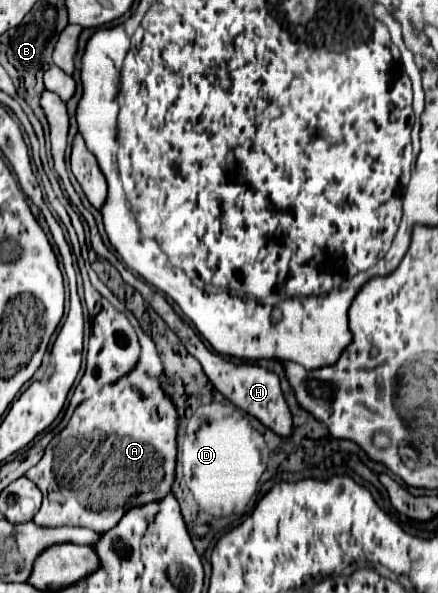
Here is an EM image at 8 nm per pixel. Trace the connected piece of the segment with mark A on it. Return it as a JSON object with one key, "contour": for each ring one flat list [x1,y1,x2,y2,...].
{"contour":[[137,320,133,326,141,340,137,368,85,400,73,412,67,428,53,436,41,462,25,474,43,492,43,506,33,518,39,526,83,526,103,534,115,528,129,508,163,500,173,490,179,414,161,386,163,364,155,342]]}

